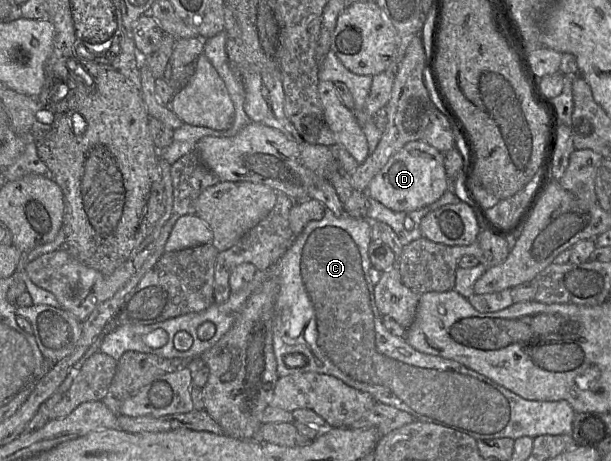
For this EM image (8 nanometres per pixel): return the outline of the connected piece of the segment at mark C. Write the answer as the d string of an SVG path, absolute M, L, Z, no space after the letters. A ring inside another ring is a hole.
M326 209L325 215L321 220L309 222L305 226L304 230L292 239L285 253L276 264L274 264L267 270L258 270L252 280L247 283L240 291L231 293L225 303L217 304L213 302L208 308L201 312L188 313L151 325L119 326L104 335L99 350L104 354L113 357L116 361L119 361L122 355L127 351L149 353L167 359L180 358L184 360L192 360L196 357L200 357L205 351L212 348L230 330L230 328L237 320L239 314L242 312L245 303L249 299L250 295L266 280L268 280L272 276L276 276L280 280L280 294L277 300L277 313L274 324L274 354L277 361L277 373L279 377L306 372L316 372L319 374L332 376L342 381L347 386L369 393L378 403L393 406L399 410L411 414L416 420L448 427L459 432L468 434L476 439L511 438L515 440L523 436L530 436L532 438L535 438L539 435L546 434L572 435L575 411L567 401L537 401L524 399L517 394L511 392L510 390L504 388L503 386L495 383L484 375L481 375L454 360L417 351L406 342L405 337L402 338L394 336L386 329L383 323L383 317L379 313L378 309L375 307L374 301L372 299L374 285L372 284L369 276L369 271L372 266L368 255L368 248L370 243L372 242L371 226L372 222L368 218L359 219L346 214L337 217L330 210ZM205 322L211 322L216 327L215 335L209 340L201 340L198 336L198 328ZM182 331L190 334L193 339L193 344L191 348L187 351L178 351L174 347L174 337L178 332Z

